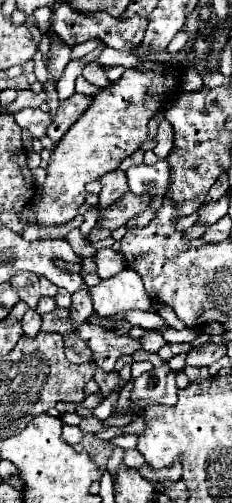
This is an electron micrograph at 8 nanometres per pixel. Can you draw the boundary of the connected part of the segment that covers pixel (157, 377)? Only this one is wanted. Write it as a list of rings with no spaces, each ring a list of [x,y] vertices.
[[[168,364],[154,368],[152,372],[144,372],[140,378],[134,380],[130,400],[144,408],[146,404],[174,404],[176,402],[176,382],[174,372]]]

